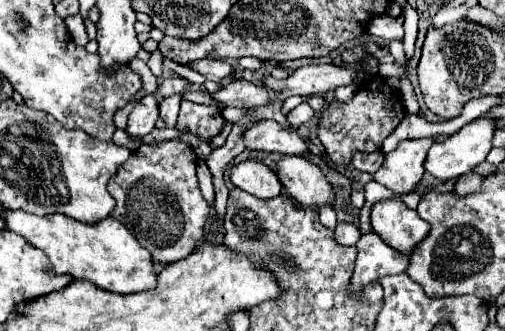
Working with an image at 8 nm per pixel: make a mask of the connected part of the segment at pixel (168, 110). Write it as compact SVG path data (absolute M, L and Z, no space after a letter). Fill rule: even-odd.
M170 96L170 98L160 98L160 118L166 122L166 126L176 126L176 118L180 112L180 100L182 96Z

